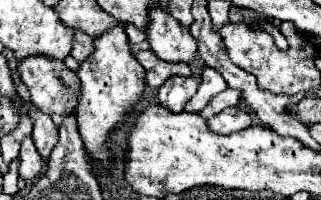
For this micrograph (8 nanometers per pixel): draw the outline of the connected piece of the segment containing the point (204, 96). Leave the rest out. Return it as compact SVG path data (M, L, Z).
M205 67L203 69L203 75L201 75L201 85L197 89L197 93L191 97L191 101L185 105L185 111L189 113L199 113L209 101L213 95L221 93L227 89L227 83L225 79L221 79L221 75L217 71L213 71L211 67Z

